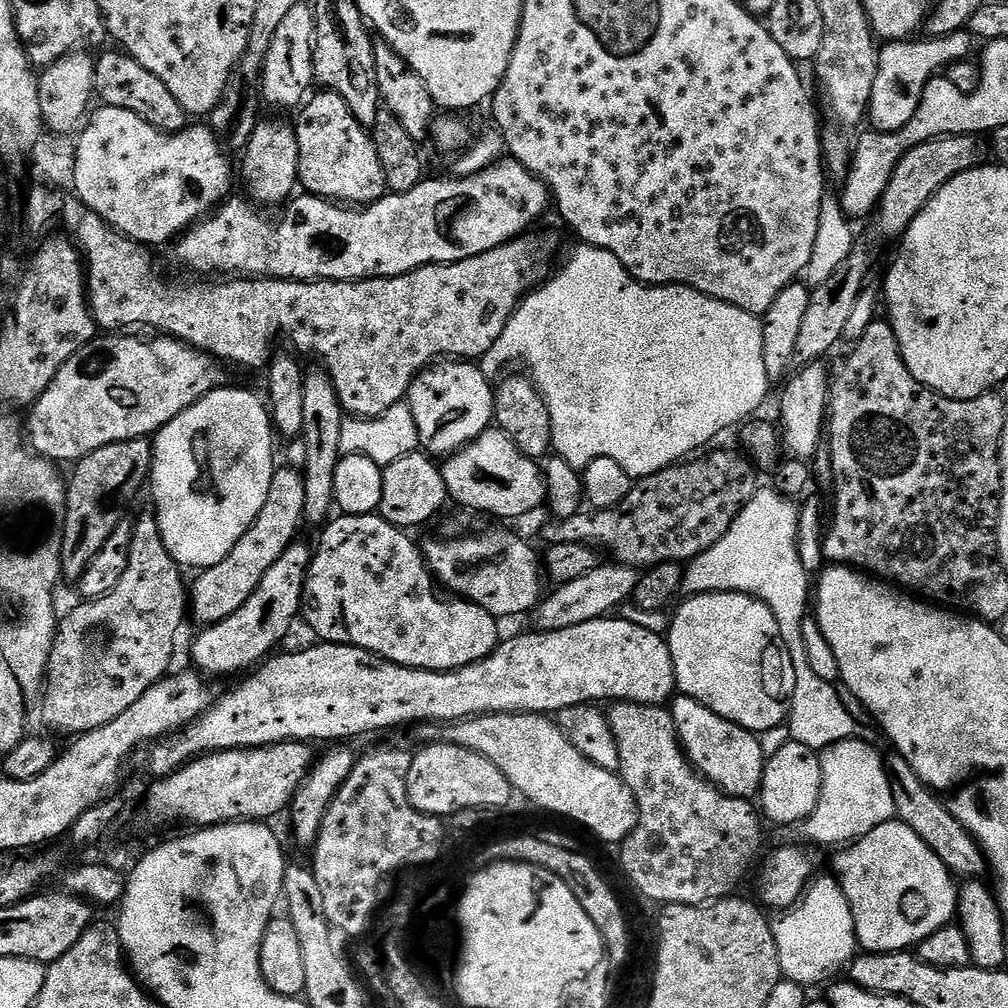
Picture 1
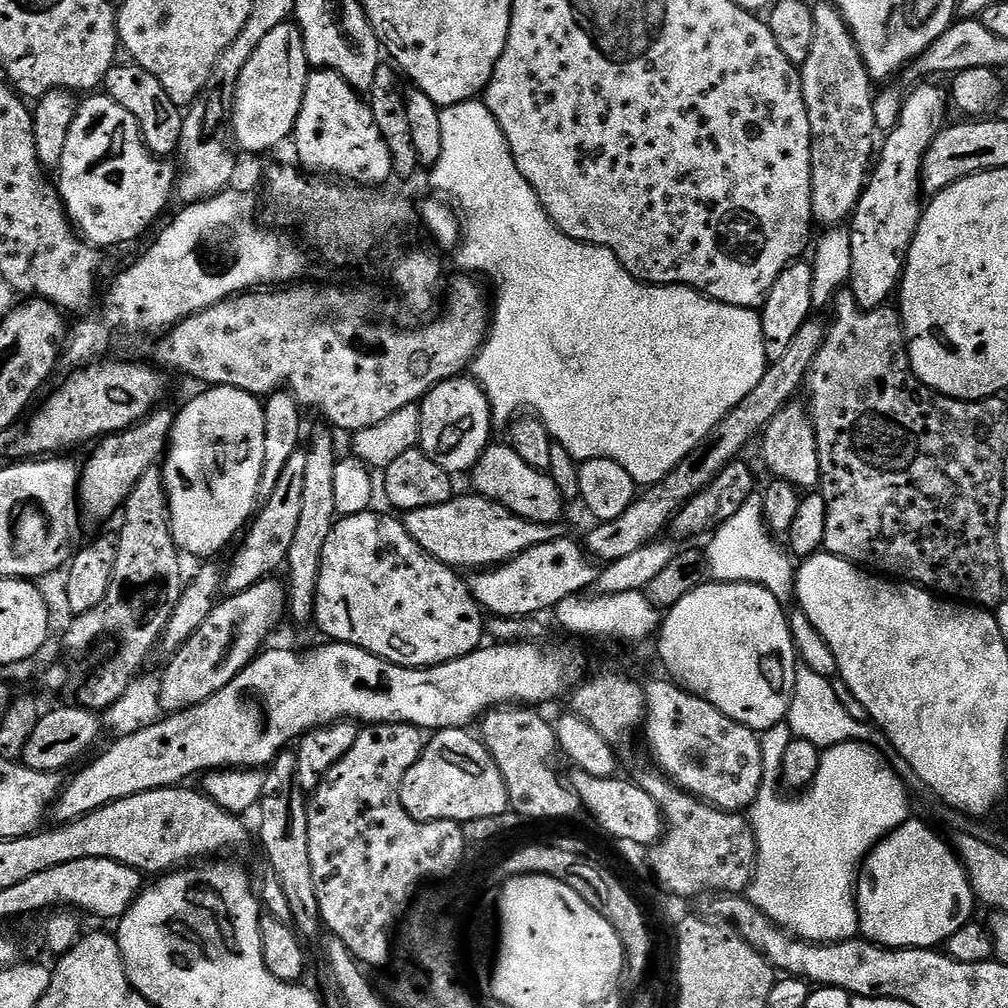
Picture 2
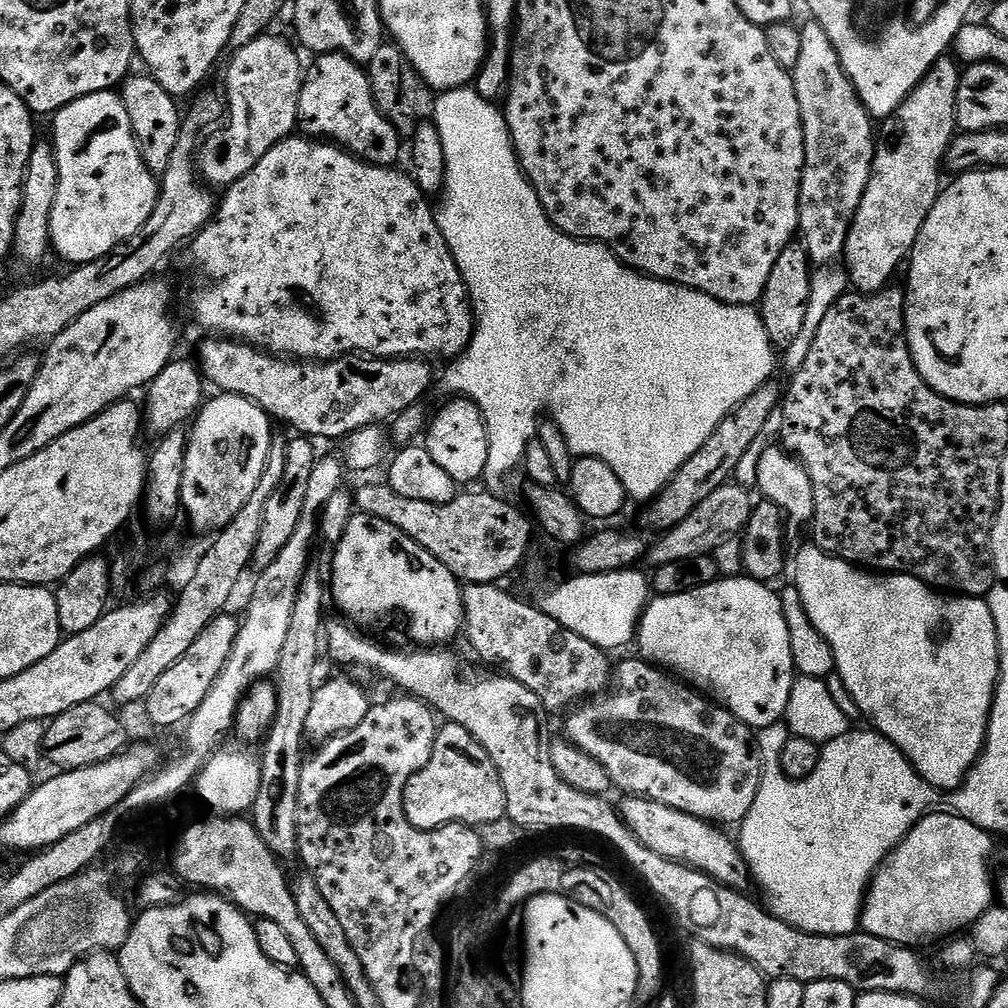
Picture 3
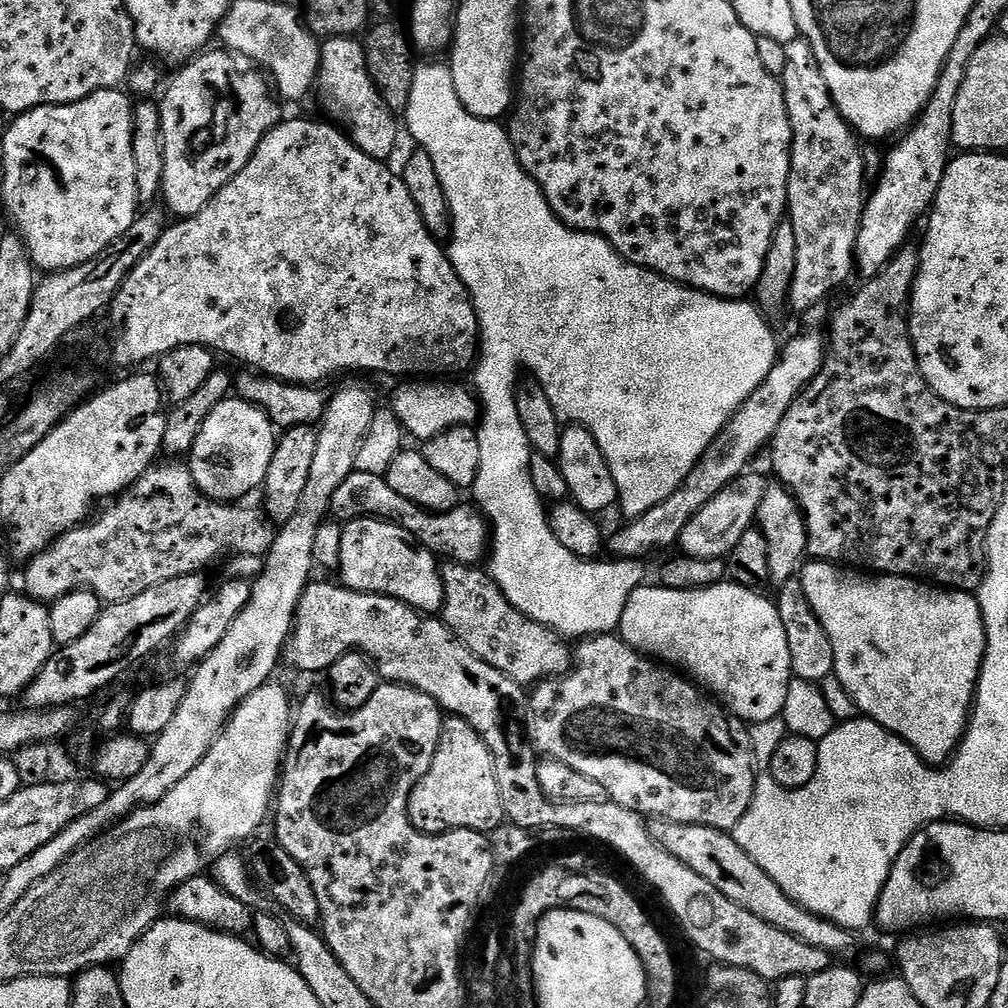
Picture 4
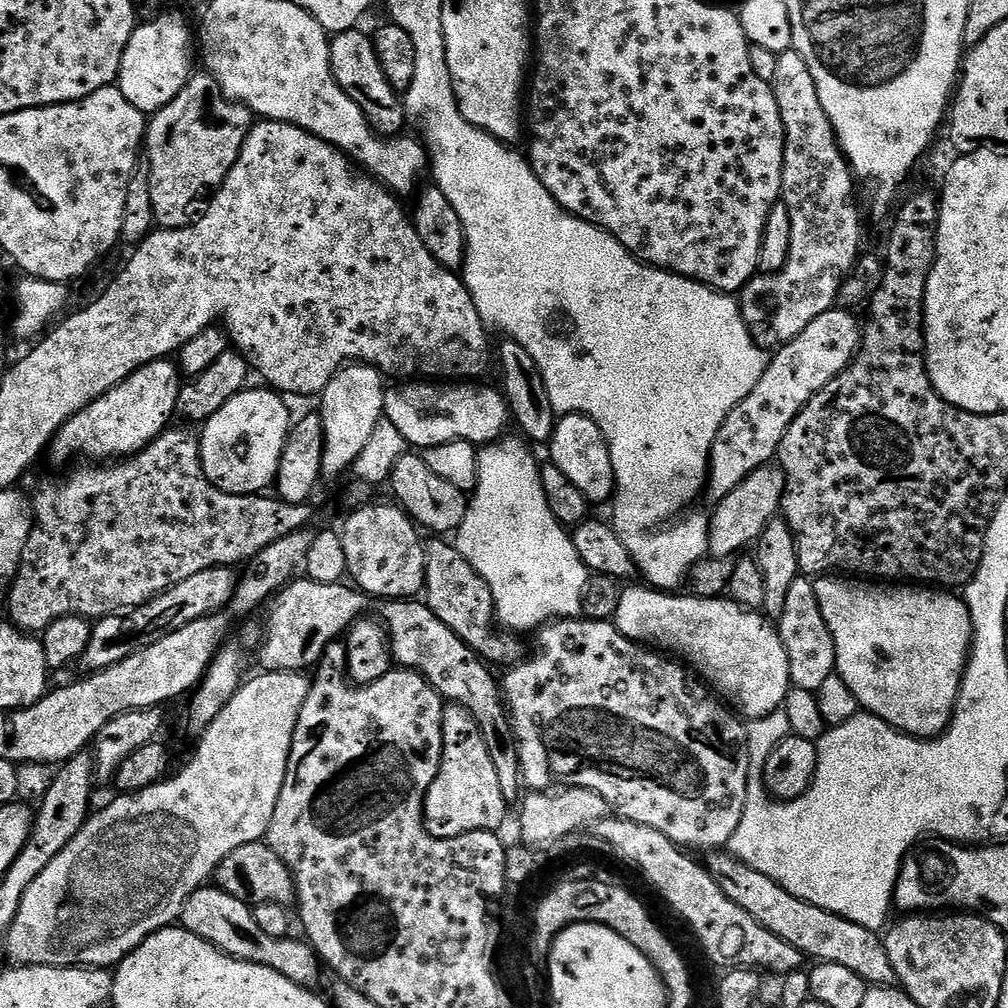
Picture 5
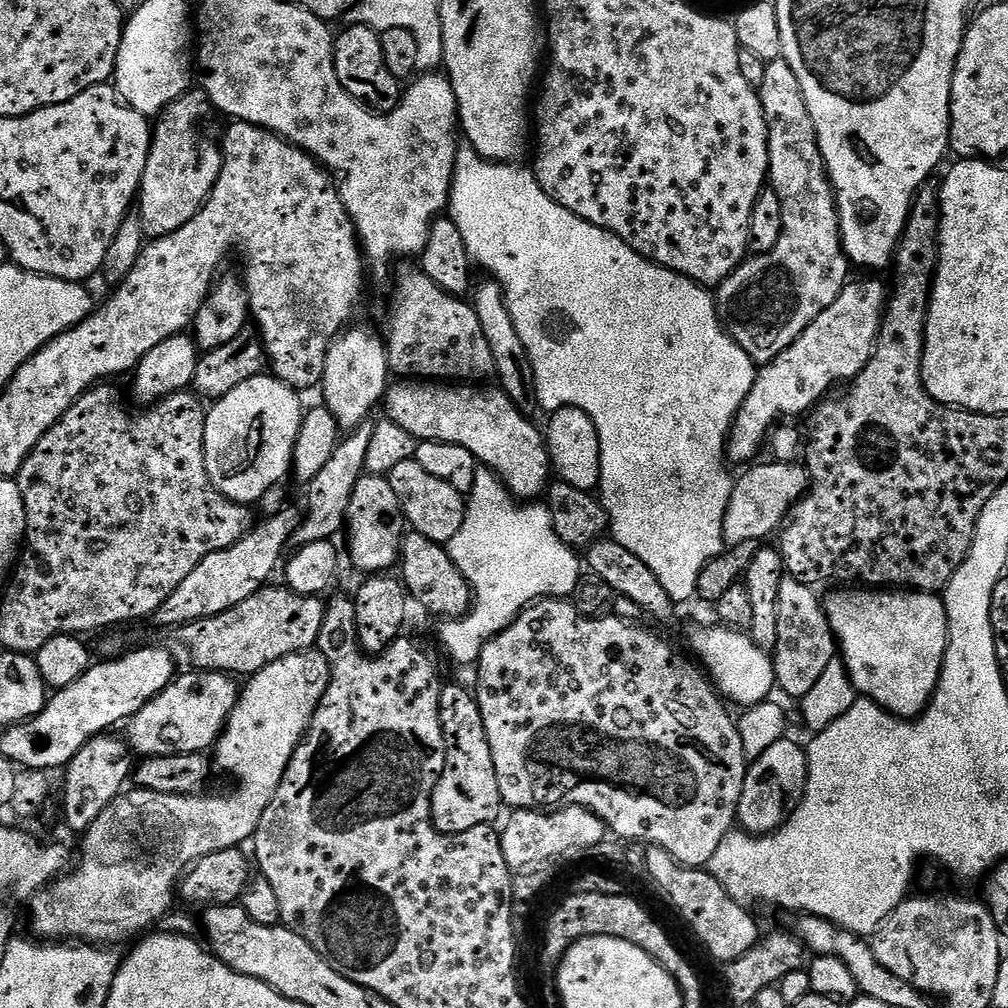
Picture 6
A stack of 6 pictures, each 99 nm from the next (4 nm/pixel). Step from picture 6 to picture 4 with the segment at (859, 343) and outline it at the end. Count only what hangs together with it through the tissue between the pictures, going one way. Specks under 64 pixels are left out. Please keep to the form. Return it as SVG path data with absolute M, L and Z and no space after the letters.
M804 332L801 336L794 337L785 348L783 345L782 355L770 370L770 374L766 374L762 386L758 386L758 390L754 390L754 394L750 394L750 398L746 398L746 402L734 413L732 419L728 421L728 425L717 434L714 442L694 466L694 470L690 470L686 483L678 490L674 490L674 494L670 494L670 498L666 498L661 504L654 504L645 508L642 515L629 519L625 528L618 529L613 536L611 533L606 540L607 551L609 553L612 551L616 560L639 560L644 562L648 560L647 556L656 556L659 552L666 551L667 548L675 549L680 543L682 530L686 530L690 518L694 518L694 514L698 514L698 510L702 510L702 506L706 506L706 502L710 502L710 498L714 498L714 494L726 490L726 486L730 486L730 482L734 482L749 471L751 464L748 463L763 448L765 451L771 445L772 437L775 436L782 418L786 418L786 410L790 410L790 406L794 406L794 402L800 396L802 389L810 382L814 382L814 378L822 370L824 358L827 354L828 344L825 337L823 340L816 332Z

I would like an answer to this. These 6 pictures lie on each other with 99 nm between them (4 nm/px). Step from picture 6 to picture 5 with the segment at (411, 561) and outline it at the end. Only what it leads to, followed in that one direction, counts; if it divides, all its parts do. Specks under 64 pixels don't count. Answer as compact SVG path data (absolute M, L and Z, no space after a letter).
M432 538L432 541L429 539L424 546L426 564L422 596L428 609L438 614L438 618L442 618L442 622L446 622L446 626L450 626L450 630L454 630L454 634L458 634L458 638L462 638L462 642L466 642L466 646L472 649L481 661L492 666L511 666L525 659L526 651L524 652L523 646L520 645L519 635L508 630L492 632L492 624L494 625L496 620L496 607L490 586L486 586L486 582L474 570L474 566L470 566L470 562L462 558L455 543L448 541L447 544L444 540L447 539Z

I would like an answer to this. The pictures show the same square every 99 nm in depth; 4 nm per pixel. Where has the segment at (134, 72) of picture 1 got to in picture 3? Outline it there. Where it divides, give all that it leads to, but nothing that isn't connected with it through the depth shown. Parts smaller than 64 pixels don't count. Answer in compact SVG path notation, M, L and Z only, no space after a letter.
M147 74L129 75L123 84L119 85L118 95L126 106L126 114L130 118L132 133L144 165L154 174L162 174L168 169L170 158L174 154L174 146L180 137L182 127L182 108L178 105L177 97L171 96L153 76Z

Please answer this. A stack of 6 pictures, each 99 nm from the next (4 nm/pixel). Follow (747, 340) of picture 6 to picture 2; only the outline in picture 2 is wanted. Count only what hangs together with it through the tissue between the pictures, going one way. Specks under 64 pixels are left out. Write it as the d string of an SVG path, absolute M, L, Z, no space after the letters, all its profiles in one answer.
M831 2L811 5L812 17L814 18L814 40L810 42L810 54L806 57L806 62L799 65L800 81L802 82L802 98L806 102L806 118L810 118L810 206L812 207L812 218L817 225L824 224L825 229L843 225L851 217L852 211L856 209L858 198L864 193L864 186L868 183L870 169L874 164L874 153L878 148L878 136L876 140L876 104L872 101L872 87L874 81L868 74L868 68L864 65L862 54L852 37L852 31L846 26L842 14Z

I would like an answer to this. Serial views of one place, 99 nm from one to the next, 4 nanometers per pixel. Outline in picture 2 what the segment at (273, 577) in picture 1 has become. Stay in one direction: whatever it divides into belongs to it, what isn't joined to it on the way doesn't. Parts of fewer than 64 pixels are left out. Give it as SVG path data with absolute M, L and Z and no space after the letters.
M276 578L259 580L257 584L250 586L250 590L229 595L227 598L229 600L224 598L216 604L202 626L169 659L173 660L169 662L168 669L163 669L161 713L171 714L193 708L195 704L206 702L206 698L218 694L218 690L234 682L236 675L260 655L262 649L269 643L268 635L279 626L280 619L286 616L288 589L281 581L279 584Z

